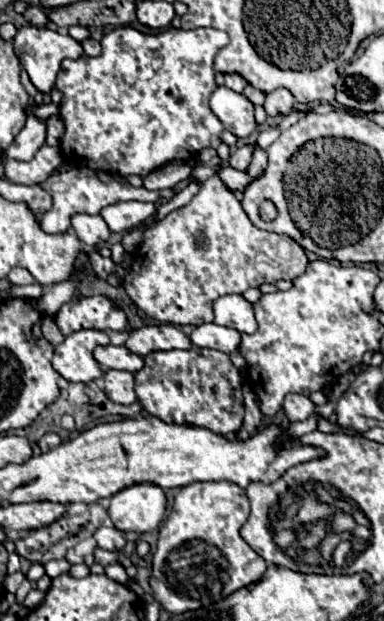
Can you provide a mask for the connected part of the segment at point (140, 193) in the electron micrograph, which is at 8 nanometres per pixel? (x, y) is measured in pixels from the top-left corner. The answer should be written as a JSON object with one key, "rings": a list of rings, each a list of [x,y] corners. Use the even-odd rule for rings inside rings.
{"rings":[[[86,166],[82,168],[70,168],[66,172],[56,172],[44,182],[44,190],[54,198],[54,206],[40,218],[40,226],[48,234],[62,234],[70,228],[70,218],[78,212],[86,214],[100,214],[102,208],[116,204],[116,202],[128,202],[128,200],[140,200],[140,202],[150,202],[156,200],[154,192],[146,188],[134,188],[128,184],[124,176],[118,174],[108,174],[108,172],[96,172]]]}

